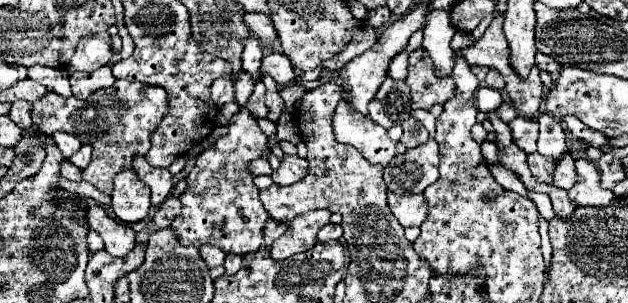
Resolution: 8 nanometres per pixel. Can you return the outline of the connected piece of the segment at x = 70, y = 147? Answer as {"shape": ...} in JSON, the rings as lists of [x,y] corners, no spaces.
{"shape":[[[53,133],[53,139],[55,139],[55,143],[57,143],[64,158],[71,157],[79,150],[79,145],[81,147],[81,143],[75,139],[74,135],[67,135],[67,133]]]}

